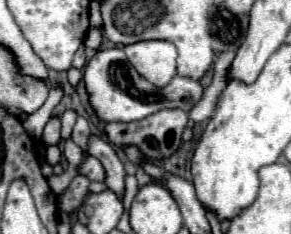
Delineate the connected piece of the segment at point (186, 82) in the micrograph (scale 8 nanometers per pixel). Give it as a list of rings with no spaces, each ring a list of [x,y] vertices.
[[[120,48],[98,50],[94,58],[84,66],[84,82],[90,104],[102,122],[134,122],[164,108],[182,108],[190,112],[190,108],[200,100],[204,92],[198,80],[182,76],[174,76],[168,86],[156,88],[134,70]]]

